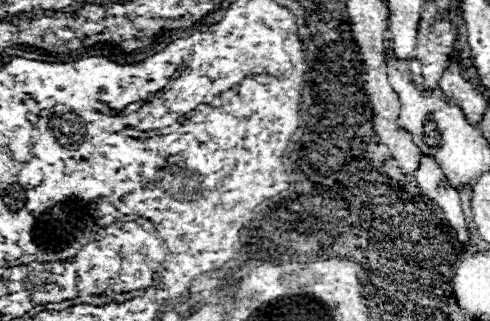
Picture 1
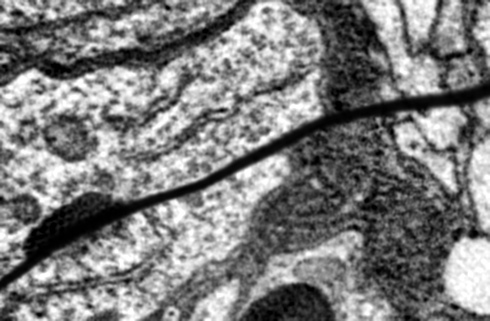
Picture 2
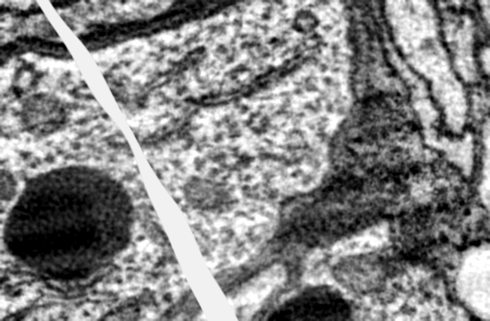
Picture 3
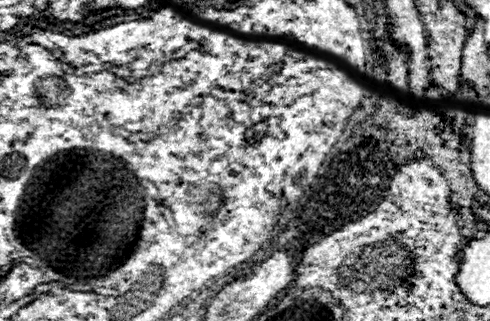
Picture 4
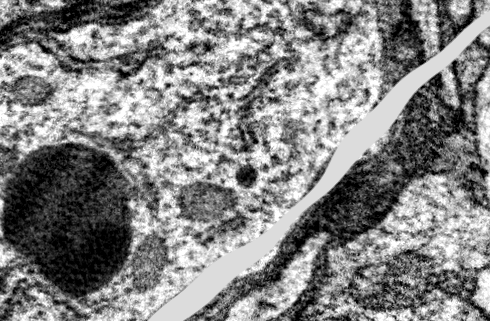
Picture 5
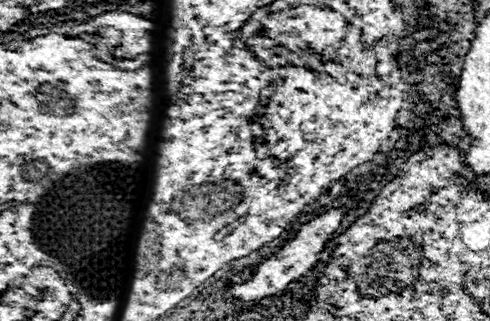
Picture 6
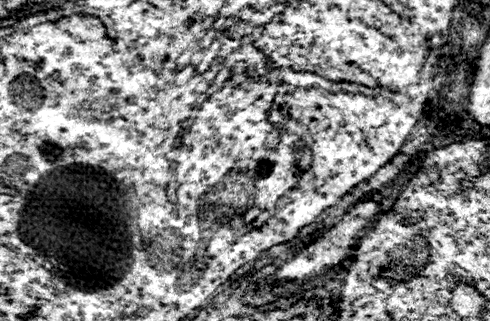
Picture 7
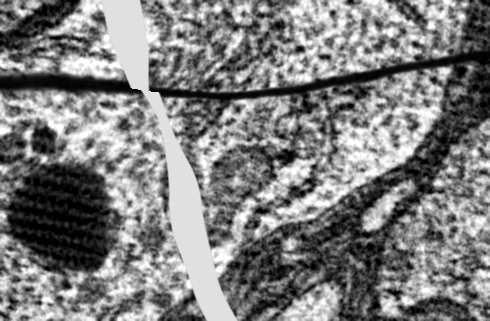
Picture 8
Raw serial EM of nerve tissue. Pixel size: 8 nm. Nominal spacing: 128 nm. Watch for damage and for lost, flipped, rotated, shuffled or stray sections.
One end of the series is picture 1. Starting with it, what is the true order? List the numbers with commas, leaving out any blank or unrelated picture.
1, 2, 3, 4, 5, 6, 7, 8

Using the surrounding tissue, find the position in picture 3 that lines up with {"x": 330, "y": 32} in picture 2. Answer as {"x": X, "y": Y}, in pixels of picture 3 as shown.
{"x": 336, "y": 13}

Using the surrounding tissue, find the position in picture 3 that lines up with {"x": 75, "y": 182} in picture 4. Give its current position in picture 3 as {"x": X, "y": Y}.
{"x": 64, "y": 194}

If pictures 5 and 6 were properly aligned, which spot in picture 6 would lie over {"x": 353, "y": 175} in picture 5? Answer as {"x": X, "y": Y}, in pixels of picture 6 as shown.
{"x": 339, "y": 168}

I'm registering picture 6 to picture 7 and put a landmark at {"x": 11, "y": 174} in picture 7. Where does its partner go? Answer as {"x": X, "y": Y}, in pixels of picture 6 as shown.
{"x": 32, "y": 175}

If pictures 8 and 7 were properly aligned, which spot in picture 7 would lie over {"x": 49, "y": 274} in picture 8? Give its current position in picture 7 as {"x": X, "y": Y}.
{"x": 63, "y": 279}

